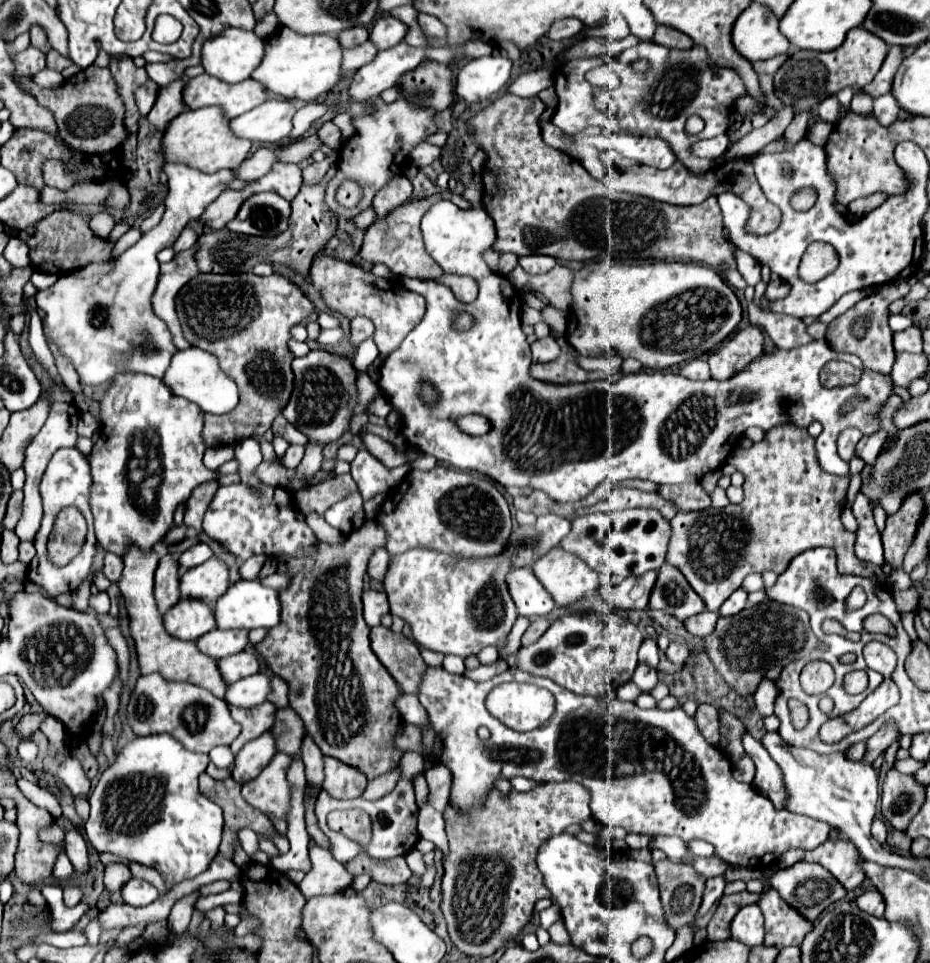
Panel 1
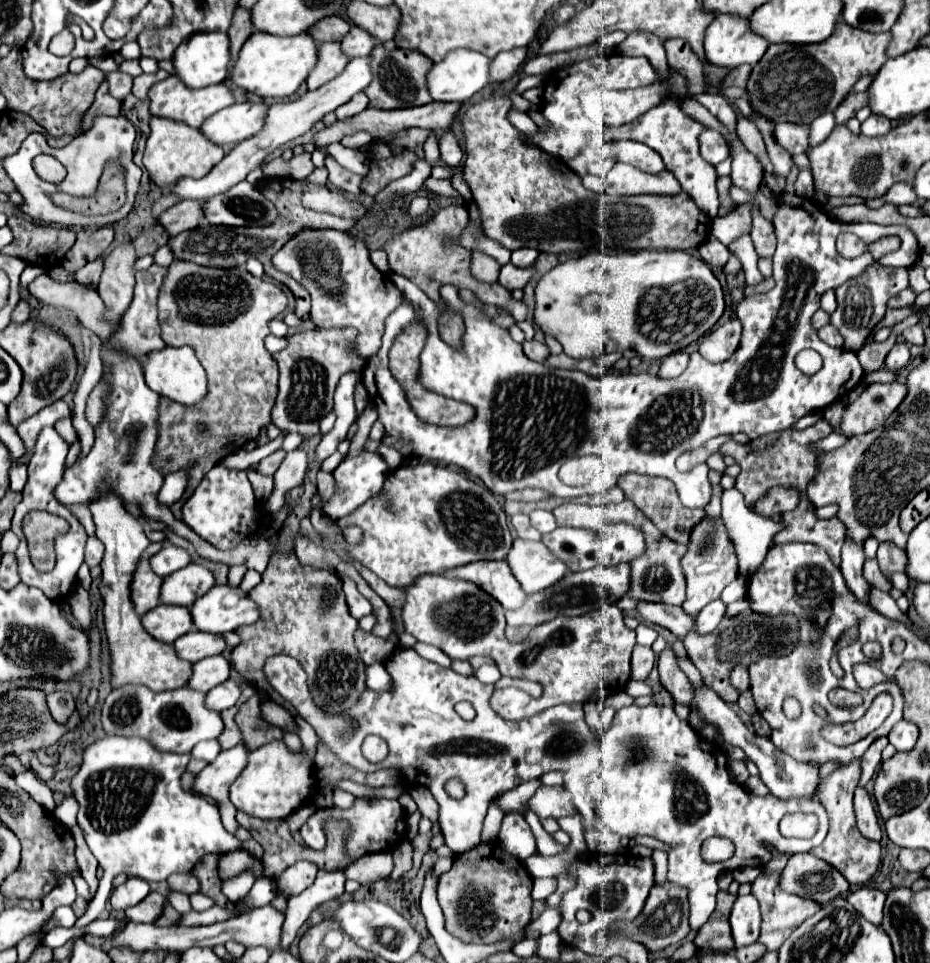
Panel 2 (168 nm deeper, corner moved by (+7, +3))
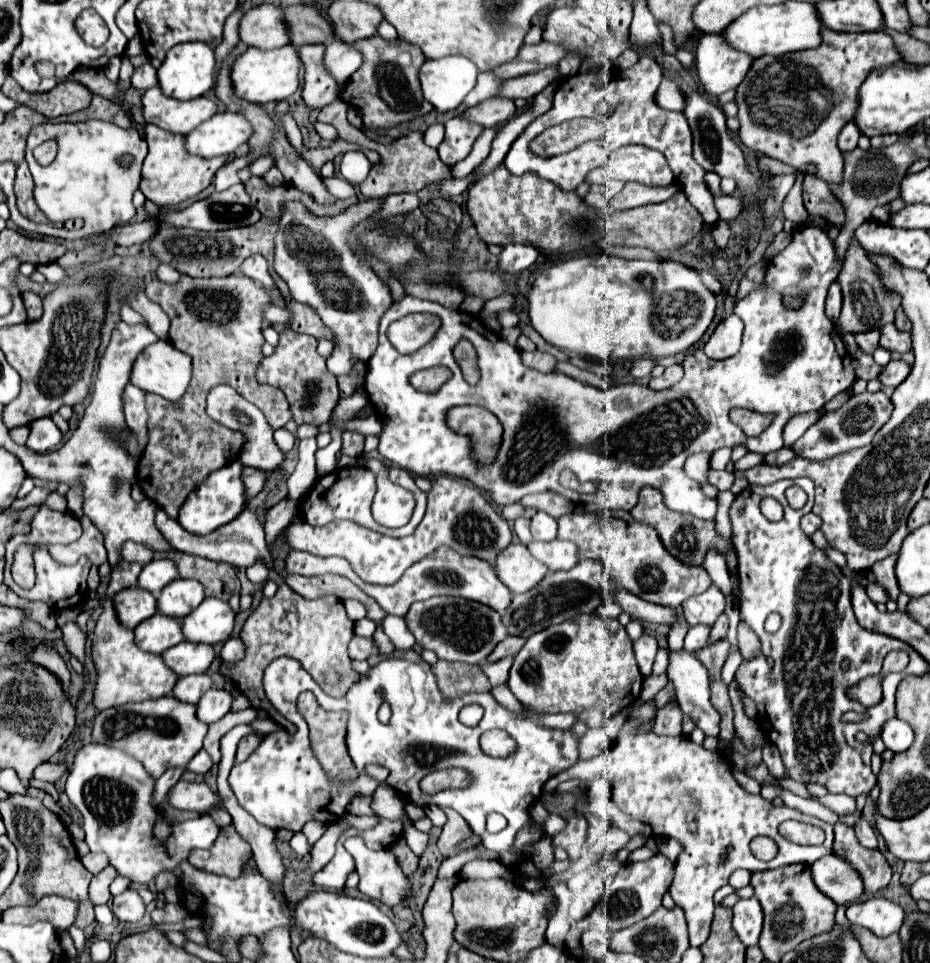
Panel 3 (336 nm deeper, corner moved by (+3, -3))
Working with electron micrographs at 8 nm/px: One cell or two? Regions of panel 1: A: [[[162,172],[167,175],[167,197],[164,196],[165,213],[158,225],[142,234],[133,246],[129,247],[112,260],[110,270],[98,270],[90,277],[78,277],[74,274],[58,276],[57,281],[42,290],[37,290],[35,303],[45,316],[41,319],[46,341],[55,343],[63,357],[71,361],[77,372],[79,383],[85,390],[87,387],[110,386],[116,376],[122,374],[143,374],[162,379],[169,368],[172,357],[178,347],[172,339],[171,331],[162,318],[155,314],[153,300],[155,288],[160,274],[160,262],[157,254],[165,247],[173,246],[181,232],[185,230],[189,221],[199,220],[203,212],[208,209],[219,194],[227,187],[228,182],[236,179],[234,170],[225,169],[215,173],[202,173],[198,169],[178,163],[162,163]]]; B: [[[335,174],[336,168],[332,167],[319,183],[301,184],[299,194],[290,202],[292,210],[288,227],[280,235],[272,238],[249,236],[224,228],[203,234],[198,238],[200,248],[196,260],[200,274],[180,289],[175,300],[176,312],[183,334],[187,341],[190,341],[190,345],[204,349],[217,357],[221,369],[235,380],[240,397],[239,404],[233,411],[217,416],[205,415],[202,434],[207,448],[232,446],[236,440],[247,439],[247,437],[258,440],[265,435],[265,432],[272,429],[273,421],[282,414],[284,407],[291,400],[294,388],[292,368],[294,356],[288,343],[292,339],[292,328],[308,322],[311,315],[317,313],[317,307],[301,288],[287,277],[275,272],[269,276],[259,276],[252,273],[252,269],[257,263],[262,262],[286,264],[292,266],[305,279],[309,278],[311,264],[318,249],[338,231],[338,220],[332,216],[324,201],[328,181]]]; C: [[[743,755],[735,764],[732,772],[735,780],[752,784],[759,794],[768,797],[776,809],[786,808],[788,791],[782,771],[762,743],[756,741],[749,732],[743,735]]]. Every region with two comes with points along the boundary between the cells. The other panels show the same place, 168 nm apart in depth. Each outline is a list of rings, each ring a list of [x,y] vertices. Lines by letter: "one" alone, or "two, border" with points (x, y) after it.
A: one
B: two, border (251, 272), (225, 273), (200, 273)
C: two, border (744, 752), (752, 759), (755, 767), (752, 783)

